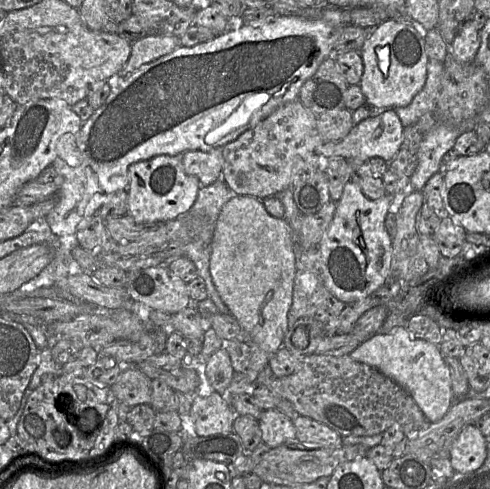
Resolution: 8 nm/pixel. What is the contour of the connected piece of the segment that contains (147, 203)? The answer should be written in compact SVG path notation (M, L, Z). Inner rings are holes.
M158 155L128 168L127 215L143 225L167 222L189 213L200 189L199 180L185 173L181 155Z

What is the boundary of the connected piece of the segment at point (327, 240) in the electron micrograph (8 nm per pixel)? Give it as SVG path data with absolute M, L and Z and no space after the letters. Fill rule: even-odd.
M350 180L345 184L343 188L342 196L337 201L336 204L334 217L318 244L320 275L322 277L322 280L326 288L340 301L345 303L353 303L359 301L371 295L372 293L374 293L376 290L378 290L380 287L382 287L388 282L390 267L391 267L391 259L392 259L392 238L390 237L389 233L385 228L385 217L389 212L390 207L395 207L395 205L398 204L398 202L401 201L404 198L404 196L405 194L396 194L396 195L386 194L379 199L371 200L362 193L359 186L353 181Z

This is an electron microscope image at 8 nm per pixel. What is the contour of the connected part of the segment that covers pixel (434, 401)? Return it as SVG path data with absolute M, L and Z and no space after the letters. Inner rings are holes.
M405 326L374 334L349 356L380 371L400 385L413 398L430 423L442 419L457 400L452 391L450 372L439 346L412 337Z

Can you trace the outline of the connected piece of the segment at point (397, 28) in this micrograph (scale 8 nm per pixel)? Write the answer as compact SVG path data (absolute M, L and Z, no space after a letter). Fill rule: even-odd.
M386 19L370 30L359 51L364 67L359 86L365 105L394 109L411 103L426 80L429 60L424 41L426 32L417 22L405 24L394 19Z

